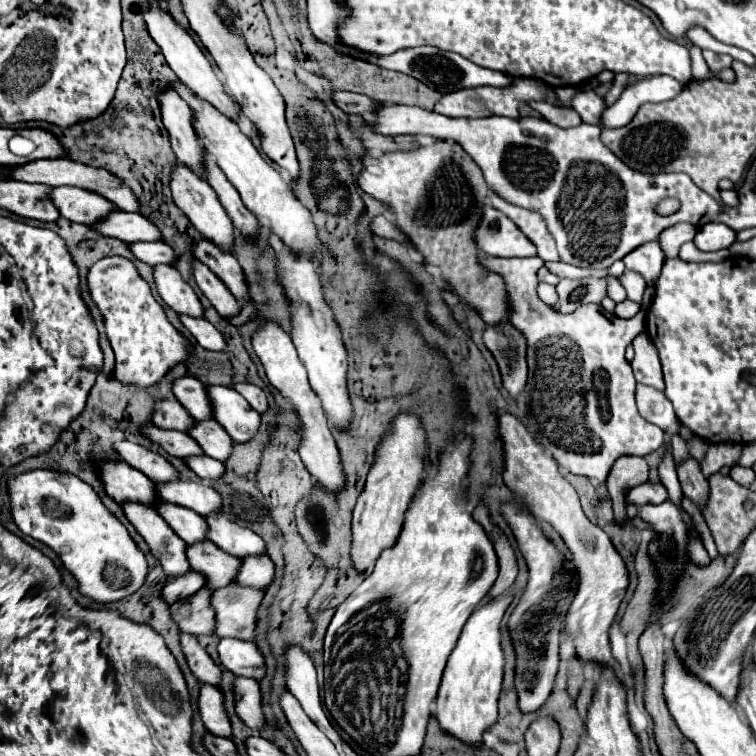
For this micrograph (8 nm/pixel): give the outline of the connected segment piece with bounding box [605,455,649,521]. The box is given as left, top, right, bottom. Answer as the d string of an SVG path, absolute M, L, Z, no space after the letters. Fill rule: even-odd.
M619 457L619 461L613 463L605 487L609 489L609 495L613 499L613 511L615 511L615 521L623 521L625 519L625 501L627 501L627 493L645 483L649 475L649 467L645 463L643 457Z

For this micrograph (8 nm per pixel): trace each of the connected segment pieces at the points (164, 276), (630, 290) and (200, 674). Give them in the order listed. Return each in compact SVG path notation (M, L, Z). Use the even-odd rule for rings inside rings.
M157 265L153 267L155 273L155 283L161 299L173 307L179 315L189 315L189 317L203 317L205 309L193 291L193 287L181 277L181 273L171 267L171 265Z
M625 269L625 273L621 277L617 277L617 281L625 287L627 299L641 303L641 297L643 297L643 291L645 291L645 279L639 273Z
M183 633L181 635L181 645L183 653L187 657L187 663L193 671L193 675L207 685L221 685L221 669L213 663L213 659L207 655L207 651L197 643L197 637Z

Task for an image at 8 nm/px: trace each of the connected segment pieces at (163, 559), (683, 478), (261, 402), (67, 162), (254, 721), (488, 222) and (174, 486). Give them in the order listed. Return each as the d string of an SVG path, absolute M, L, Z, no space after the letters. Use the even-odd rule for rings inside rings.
M123 505L123 511L159 559L167 577L179 577L191 571L187 561L187 543L177 537L161 515L151 513L151 509L143 509L143 505Z
M689 457L685 463L677 467L677 475L679 475L679 483L681 483L685 497L689 497L703 511L709 503L711 489L701 471L701 465L693 457Z
M237 383L235 385L235 391L239 391L255 411L259 411L261 415L269 411L269 405L267 405L267 395L263 393L261 387L257 385L251 385L251 383Z
M43 159L43 161L33 161L33 163L27 163L27 165L17 165L17 167L11 167L11 169L15 169L13 179L17 179L17 181L45 183L45 185L51 185L51 187L59 187L59 185L83 187L83 189L91 189L95 193L103 193L103 197L109 197L109 201L115 201L115 205L119 205L121 211L135 211L135 213L141 211L141 201L137 199L133 189L123 179L119 179L117 175L109 173L103 167L91 167L91 165L85 165L85 163L79 163L79 161L71 161L71 159L51 159L51 161Z
M235 679L235 709L247 727L261 731L265 727L265 715L261 707L261 689L255 679Z
M487 205L483 211L483 221L475 233L475 241L485 255L495 257L511 257L511 251L537 251L531 241L507 219L503 213Z
M177 481L177 483L159 485L159 491L163 491L163 501L187 507L203 517L221 513L221 509L223 509L221 495L211 485Z

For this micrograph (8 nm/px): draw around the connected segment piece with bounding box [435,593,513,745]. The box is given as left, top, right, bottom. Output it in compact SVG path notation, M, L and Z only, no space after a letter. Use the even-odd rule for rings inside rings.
M505 593L503 597L483 601L473 611L443 671L435 703L435 717L439 719L443 731L459 737L469 745L479 745L483 741L483 731L489 729L497 719L497 699L505 673L505 653L501 649L501 619L511 601L513 595Z

